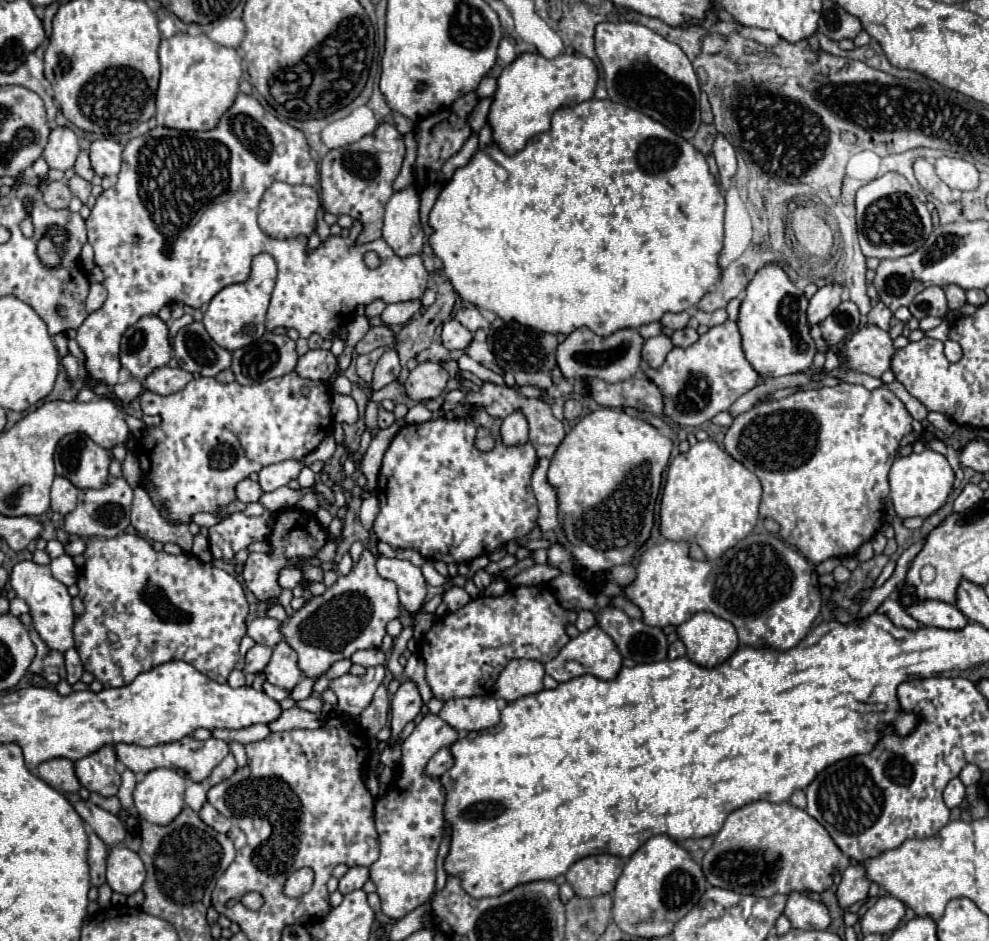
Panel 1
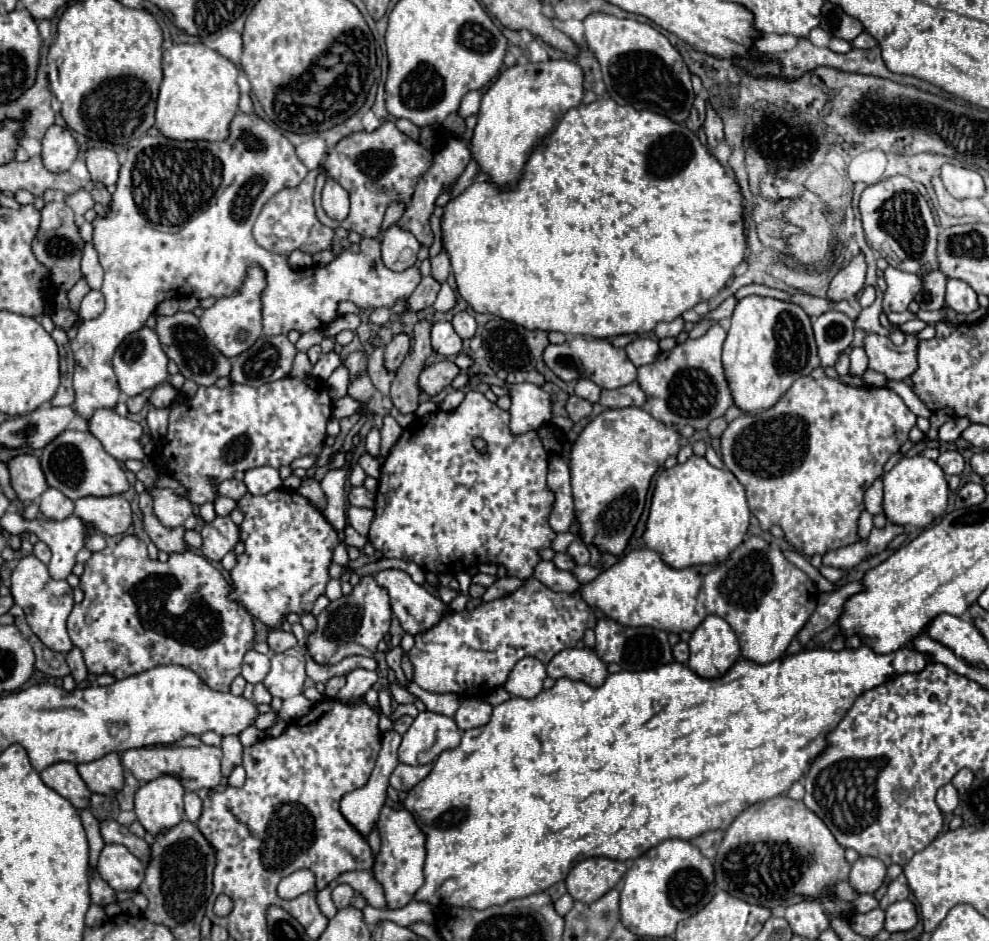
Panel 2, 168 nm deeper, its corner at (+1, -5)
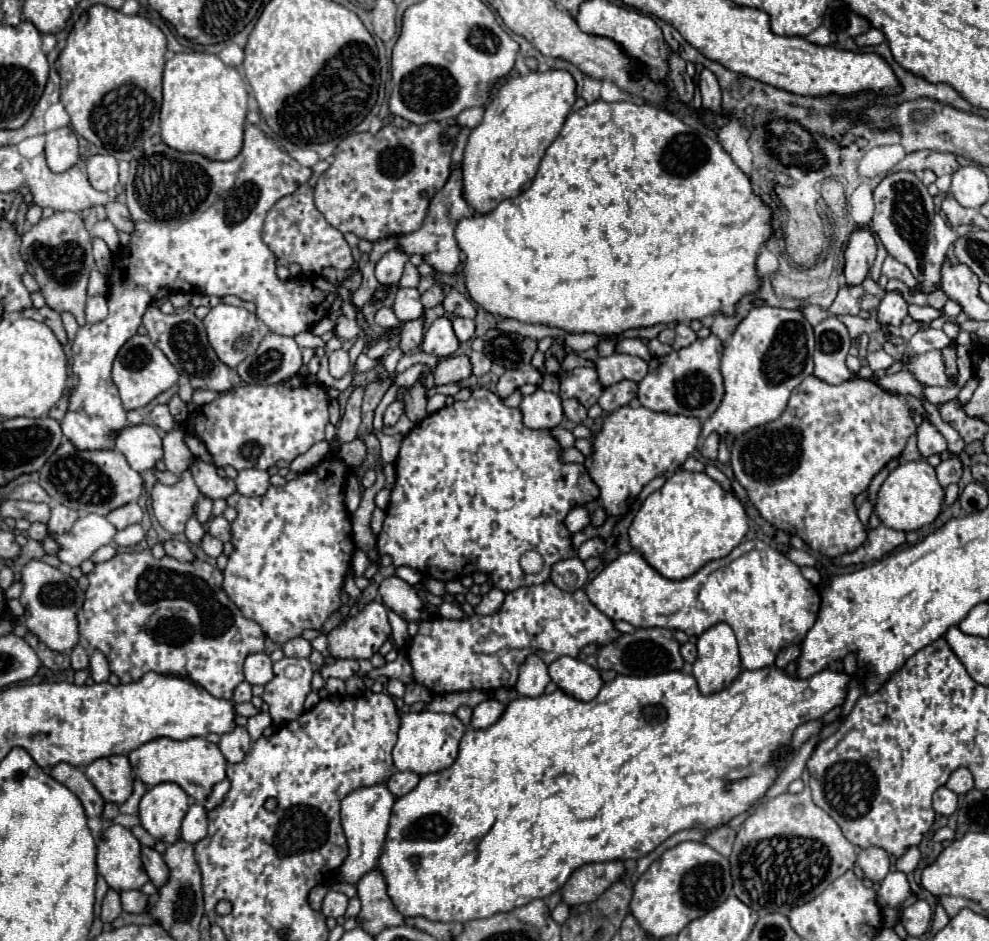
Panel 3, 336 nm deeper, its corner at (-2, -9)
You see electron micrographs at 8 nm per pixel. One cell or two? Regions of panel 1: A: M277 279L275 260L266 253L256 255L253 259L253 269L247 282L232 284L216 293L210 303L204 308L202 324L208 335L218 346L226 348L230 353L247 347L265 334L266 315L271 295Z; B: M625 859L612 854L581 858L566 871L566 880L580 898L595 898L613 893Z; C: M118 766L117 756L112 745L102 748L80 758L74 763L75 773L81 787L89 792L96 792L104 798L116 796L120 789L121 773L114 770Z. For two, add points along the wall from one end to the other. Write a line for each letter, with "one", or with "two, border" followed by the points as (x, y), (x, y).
A: one
B: one
C: one

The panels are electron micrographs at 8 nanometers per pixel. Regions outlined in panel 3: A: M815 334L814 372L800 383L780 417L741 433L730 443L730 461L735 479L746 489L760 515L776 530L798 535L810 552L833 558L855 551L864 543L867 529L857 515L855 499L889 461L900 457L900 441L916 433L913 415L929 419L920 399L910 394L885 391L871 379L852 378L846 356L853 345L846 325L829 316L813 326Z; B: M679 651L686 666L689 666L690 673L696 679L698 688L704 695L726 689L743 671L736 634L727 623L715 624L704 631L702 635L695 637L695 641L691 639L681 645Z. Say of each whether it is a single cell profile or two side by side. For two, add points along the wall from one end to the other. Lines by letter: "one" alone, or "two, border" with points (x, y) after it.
A: two, border (813, 373), (815, 376), (831, 384), (851, 379)
B: two, border (695, 641), (696, 655), (693, 662), (688, 665)

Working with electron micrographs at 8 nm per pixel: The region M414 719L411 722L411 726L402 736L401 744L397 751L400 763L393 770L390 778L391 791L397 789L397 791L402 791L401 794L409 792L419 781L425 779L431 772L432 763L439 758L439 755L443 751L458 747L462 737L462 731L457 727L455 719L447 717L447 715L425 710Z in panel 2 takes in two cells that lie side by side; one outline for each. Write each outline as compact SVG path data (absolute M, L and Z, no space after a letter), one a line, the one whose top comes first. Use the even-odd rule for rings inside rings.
M425 710L419 713L402 736L398 761L407 765L428 765L443 751L460 745L462 731L457 722L447 715Z
M399 763L399 765L395 767L395 770L393 770L393 773L391 773L391 791L397 789L397 791L402 791L401 794L409 792L419 781L429 775L431 769L432 764L413 766Z

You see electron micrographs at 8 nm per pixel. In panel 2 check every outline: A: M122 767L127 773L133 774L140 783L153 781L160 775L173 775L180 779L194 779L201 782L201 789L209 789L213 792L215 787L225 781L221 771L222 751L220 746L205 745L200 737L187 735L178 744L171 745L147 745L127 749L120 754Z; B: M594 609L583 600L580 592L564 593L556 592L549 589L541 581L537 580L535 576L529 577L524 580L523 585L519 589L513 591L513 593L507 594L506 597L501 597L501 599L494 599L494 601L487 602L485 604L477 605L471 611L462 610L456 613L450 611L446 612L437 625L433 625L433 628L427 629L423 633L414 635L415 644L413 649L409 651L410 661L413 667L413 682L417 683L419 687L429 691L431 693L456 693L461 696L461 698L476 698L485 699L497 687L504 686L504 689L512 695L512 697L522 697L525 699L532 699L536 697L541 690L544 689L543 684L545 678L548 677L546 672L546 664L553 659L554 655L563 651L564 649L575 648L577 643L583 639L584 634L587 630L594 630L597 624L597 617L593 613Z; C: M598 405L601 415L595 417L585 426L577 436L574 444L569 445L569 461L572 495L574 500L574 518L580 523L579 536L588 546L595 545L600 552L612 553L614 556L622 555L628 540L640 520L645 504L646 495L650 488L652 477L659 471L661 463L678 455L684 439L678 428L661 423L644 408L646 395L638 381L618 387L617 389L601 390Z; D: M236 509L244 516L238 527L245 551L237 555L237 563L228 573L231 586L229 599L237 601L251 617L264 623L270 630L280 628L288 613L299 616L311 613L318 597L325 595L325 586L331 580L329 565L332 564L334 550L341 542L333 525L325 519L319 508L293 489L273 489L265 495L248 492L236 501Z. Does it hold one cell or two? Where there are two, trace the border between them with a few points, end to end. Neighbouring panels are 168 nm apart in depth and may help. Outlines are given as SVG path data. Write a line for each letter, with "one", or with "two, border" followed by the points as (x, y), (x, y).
A: one
B: two, border (545, 664), (535, 656), (523, 656), (508, 673), (504, 685)
C: two, border (643, 408), (641, 406), (625, 406), (615, 408), (604, 407), (601, 409)
D: one

